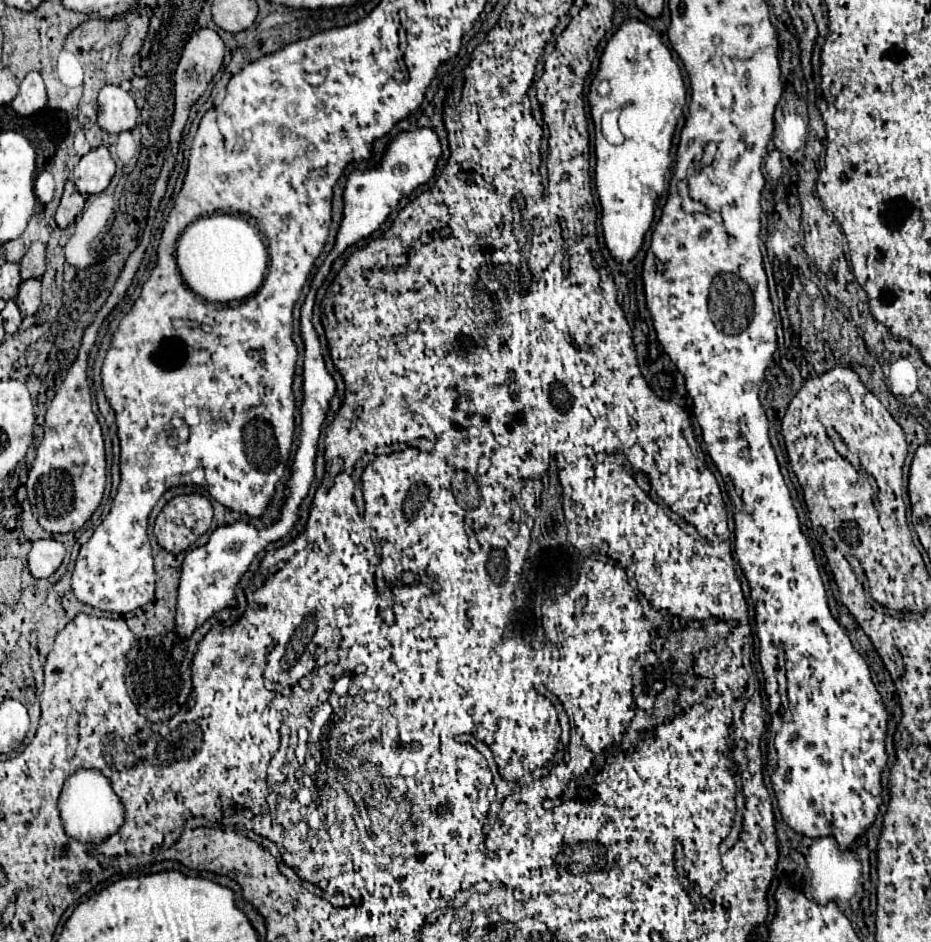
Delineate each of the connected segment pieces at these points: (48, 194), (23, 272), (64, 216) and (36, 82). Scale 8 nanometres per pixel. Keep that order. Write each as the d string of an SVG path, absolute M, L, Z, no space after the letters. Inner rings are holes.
M48 171L40 173L34 181L34 191L42 203L50 203L54 197L54 177Z
M36 241L30 245L28 253L20 261L20 277L22 279L40 279L46 271L46 247Z
M66 181L64 195L62 195L60 207L56 211L56 223L58 223L58 227L64 229L70 223L74 223L74 219L82 213L82 207L84 207L84 197L78 193L78 189L76 189L76 185L72 181Z
M30 71L18 87L18 95L12 101L12 109L28 117L44 107L46 107L46 87L44 87L42 75L38 71Z

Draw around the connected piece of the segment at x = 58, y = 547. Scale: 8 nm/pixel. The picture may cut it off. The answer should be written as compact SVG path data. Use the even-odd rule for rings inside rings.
M38 539L28 555L28 567L30 567L30 573L36 577L36 579L42 579L42 577L50 577L62 563L66 555L66 549L60 541L56 539Z

